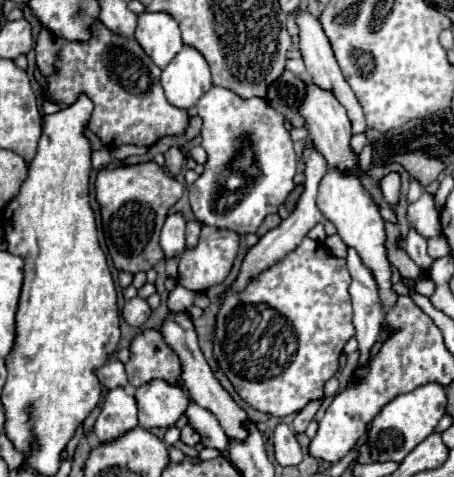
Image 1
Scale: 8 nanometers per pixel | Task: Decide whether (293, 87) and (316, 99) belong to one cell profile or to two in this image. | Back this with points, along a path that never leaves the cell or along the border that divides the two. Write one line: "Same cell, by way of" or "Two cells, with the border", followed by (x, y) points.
Two cells, with the border (306, 80), (305, 100), (301, 103), (299, 109), (301, 117), (305, 118), (306, 127)

